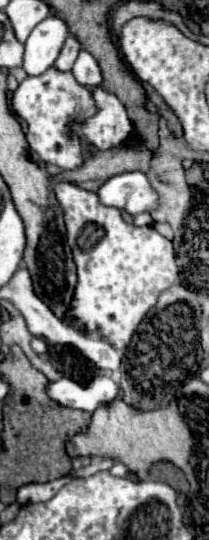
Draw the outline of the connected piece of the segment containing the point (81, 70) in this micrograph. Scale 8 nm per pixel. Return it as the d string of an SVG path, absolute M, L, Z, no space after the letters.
M80 50L76 62L74 62L74 68L72 68L72 74L76 78L78 84L82 86L88 86L88 88L94 88L94 86L100 86L102 84L102 76L100 76L100 66L98 62L94 60L94 56L86 50Z

